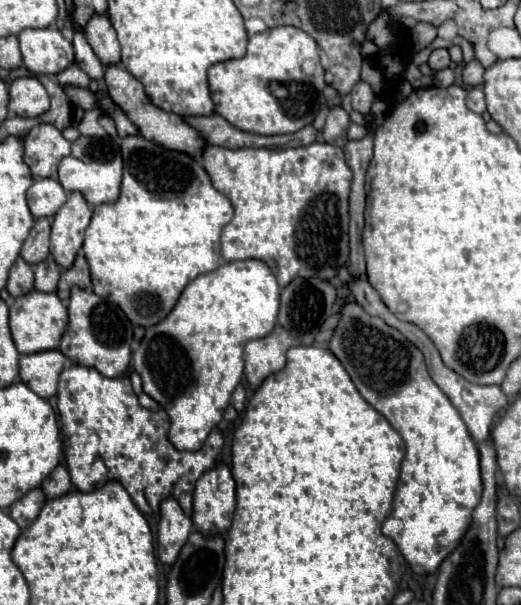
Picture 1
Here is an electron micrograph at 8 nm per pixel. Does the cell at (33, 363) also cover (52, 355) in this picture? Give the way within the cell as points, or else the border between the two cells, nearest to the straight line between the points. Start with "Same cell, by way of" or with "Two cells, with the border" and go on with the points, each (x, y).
Same cell, by way of (42, 358)

